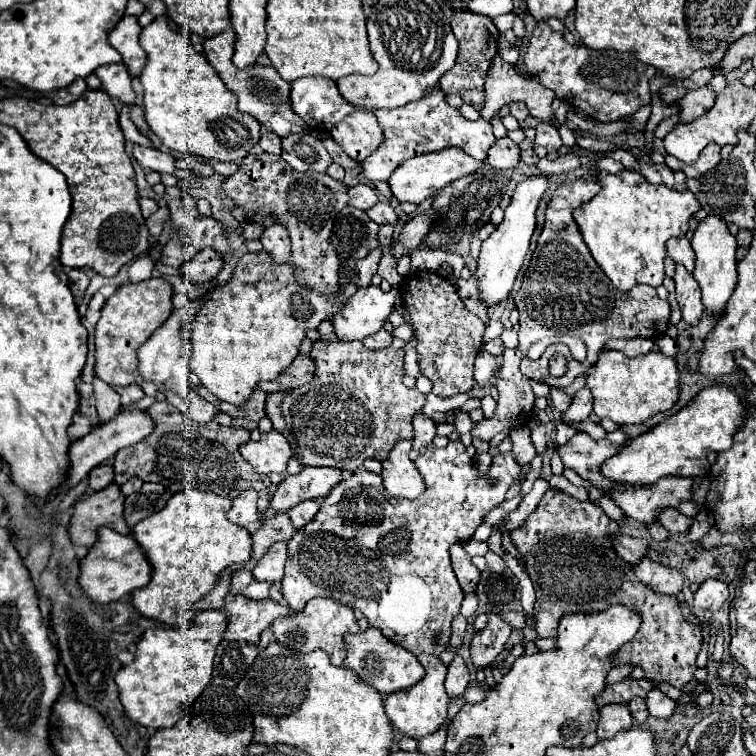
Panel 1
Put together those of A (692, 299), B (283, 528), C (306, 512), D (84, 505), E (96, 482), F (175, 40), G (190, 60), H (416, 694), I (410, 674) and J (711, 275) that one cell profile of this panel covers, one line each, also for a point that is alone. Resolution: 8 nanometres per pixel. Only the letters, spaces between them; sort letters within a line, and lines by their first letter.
A
B
C
D
E
F G
H
I
J

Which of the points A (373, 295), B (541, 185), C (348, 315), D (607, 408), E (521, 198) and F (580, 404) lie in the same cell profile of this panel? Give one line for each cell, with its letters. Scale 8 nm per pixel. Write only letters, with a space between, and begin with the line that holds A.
A C
B E
D
F

